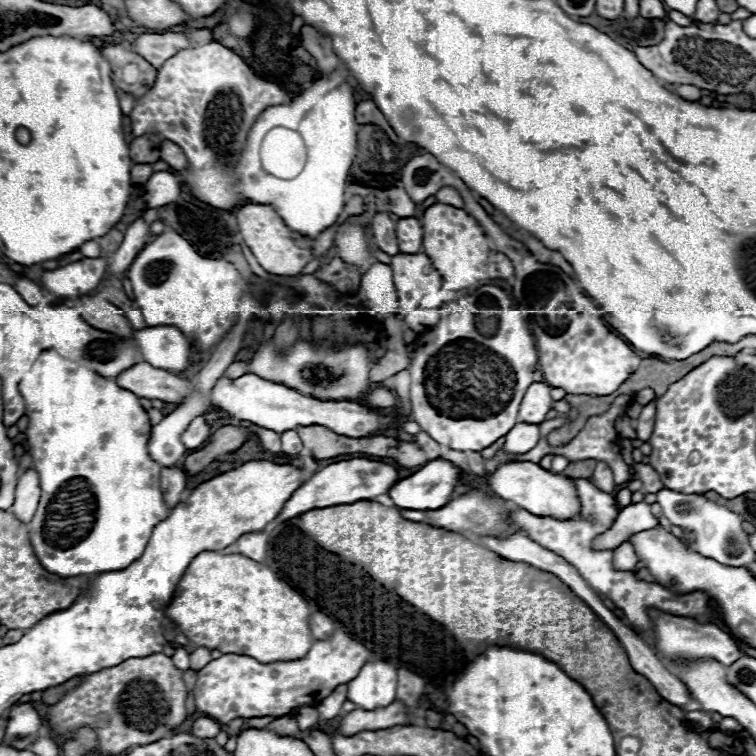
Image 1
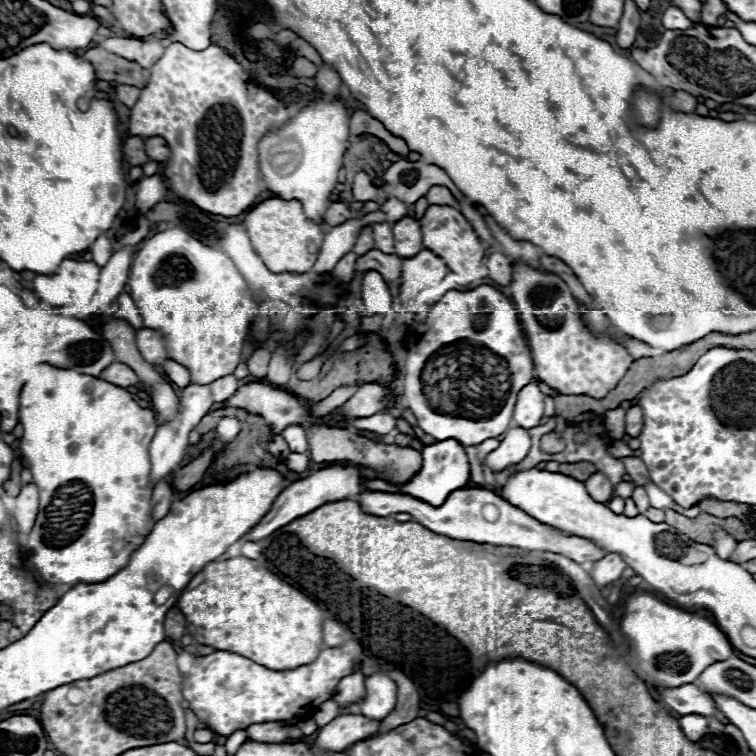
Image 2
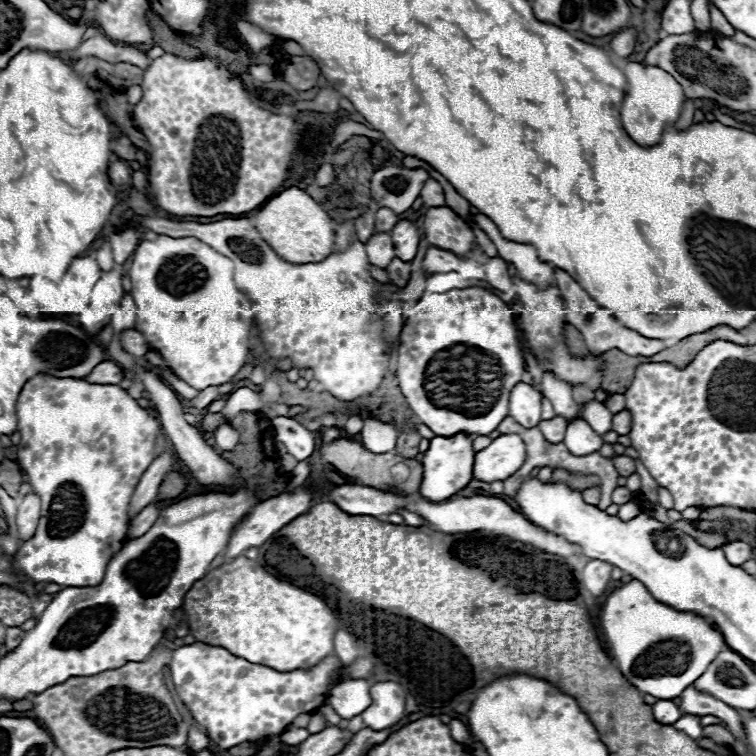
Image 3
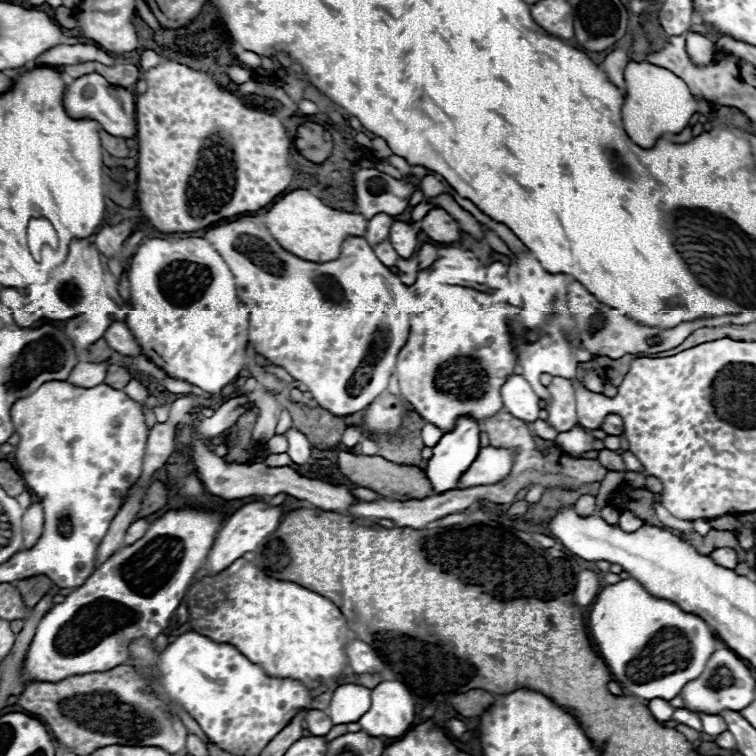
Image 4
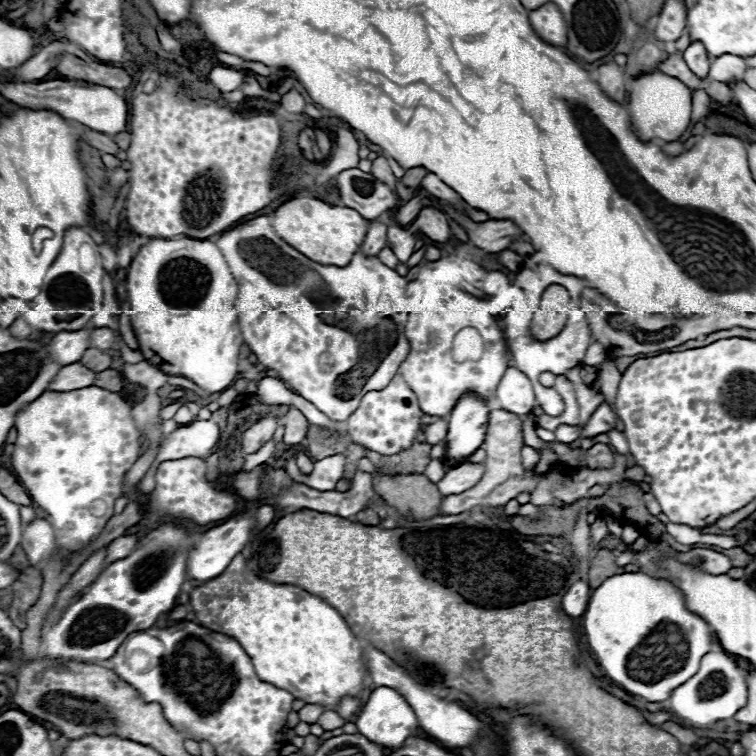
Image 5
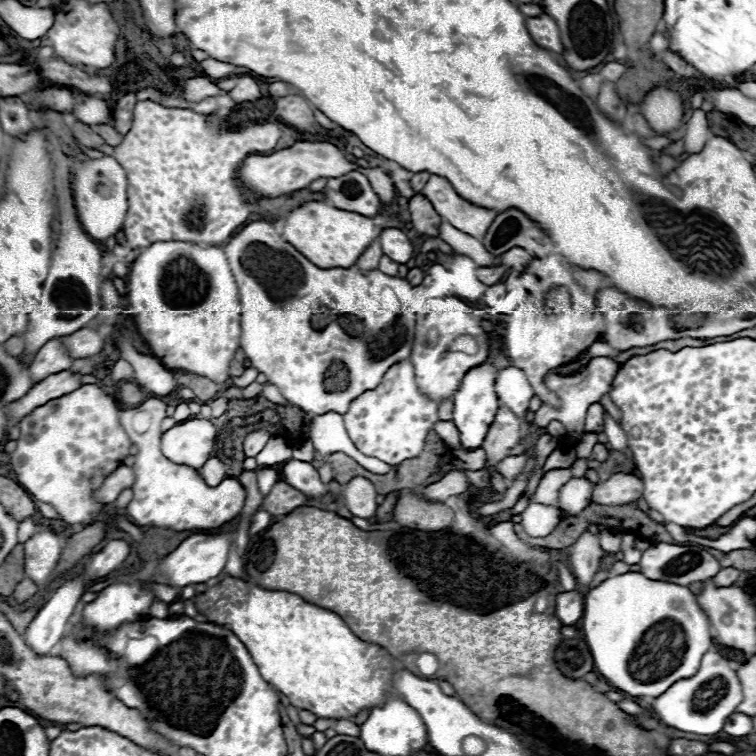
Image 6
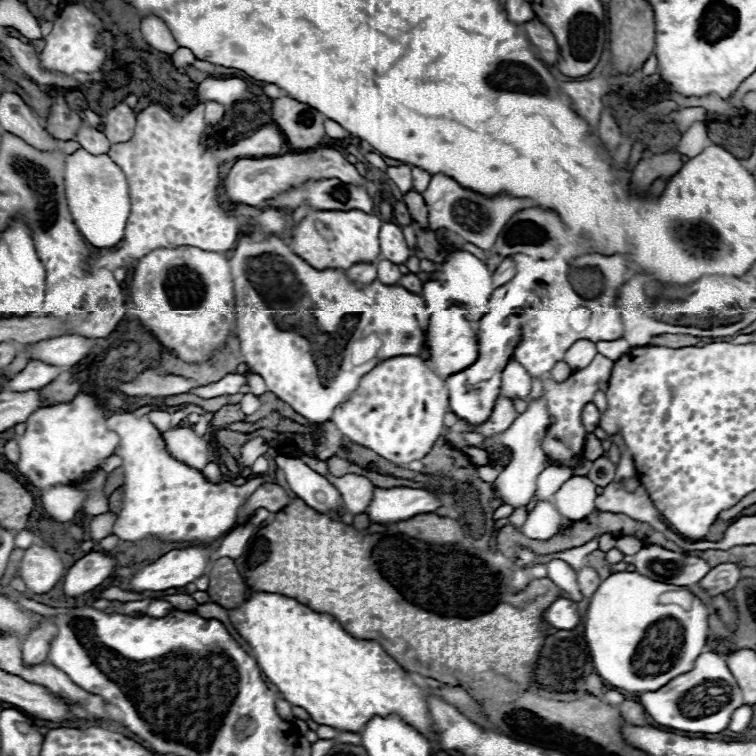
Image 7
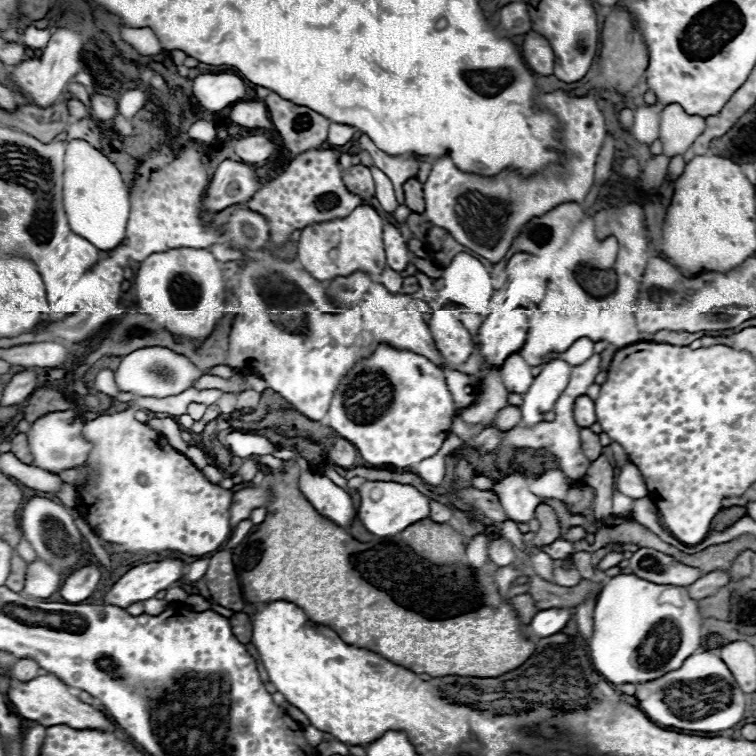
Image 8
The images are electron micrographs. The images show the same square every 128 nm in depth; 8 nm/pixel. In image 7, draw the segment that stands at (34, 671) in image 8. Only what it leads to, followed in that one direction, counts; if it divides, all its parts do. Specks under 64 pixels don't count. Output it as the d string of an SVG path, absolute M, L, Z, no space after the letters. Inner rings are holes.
M42 622L30 632L30 636L22 644L22 660L26 666L46 662L48 646L54 634L56 634L56 626L52 622Z

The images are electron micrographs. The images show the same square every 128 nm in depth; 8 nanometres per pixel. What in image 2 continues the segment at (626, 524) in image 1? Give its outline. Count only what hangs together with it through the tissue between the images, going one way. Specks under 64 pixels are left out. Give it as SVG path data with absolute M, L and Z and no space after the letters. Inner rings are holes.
M478 488L456 490L448 496L448 502L444 502L444 506L428 506L426 502L416 502L416 498L408 498L408 494L376 494L370 490L360 494L360 498L352 498L352 500L356 500L366 514L374 514L374 516L392 516L398 512L406 512L418 524L426 526L428 530L432 530L436 534L448 536L452 540L470 540L470 542L478 542L478 544L516 546L516 548L524 548L524 550L554 552L554 554L562 554L578 564L596 562L602 556L606 556L606 552L602 548L598 548L596 544L592 544L590 540L584 540L578 536L566 536L566 534L550 528L548 524L536 522L534 518L530 518L520 508L512 506L508 500L494 494L492 490L478 490ZM490 510L494 510L494 518L488 518Z

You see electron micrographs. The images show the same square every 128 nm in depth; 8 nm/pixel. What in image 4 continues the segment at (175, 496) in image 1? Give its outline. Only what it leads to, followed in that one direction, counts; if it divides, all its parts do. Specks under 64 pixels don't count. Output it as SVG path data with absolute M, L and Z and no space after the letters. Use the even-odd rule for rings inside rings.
M144 518L132 522L130 528L128 528L128 532L126 532L126 536L124 536L124 546L130 546L132 542L140 540L146 534L146 530L148 530L148 522Z

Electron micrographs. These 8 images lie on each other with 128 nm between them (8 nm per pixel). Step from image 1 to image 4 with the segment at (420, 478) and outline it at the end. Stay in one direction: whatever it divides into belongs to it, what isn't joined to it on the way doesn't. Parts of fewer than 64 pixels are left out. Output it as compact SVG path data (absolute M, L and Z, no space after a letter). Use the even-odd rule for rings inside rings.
M458 418L456 426L446 432L432 450L434 454L428 460L426 474L434 490L440 494L456 488L462 472L466 472L478 456L480 422L476 422L476 418Z

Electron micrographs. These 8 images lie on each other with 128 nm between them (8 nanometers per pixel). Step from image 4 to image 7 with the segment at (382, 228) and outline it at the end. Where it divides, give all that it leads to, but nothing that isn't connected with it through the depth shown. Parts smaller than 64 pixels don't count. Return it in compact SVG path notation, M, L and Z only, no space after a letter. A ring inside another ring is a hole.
M376 262L374 264L356 264L344 272L348 280L352 280L358 286L368 286L376 280Z

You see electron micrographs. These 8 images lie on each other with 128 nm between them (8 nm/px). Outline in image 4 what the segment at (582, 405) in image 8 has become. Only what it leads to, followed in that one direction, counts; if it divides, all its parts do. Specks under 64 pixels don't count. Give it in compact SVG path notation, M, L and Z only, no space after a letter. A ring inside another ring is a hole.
M608 414L608 418L604 418L600 430L604 430L604 432L610 434L610 436L620 436L620 434L624 432L624 428L622 428L622 418L620 418L618 414Z

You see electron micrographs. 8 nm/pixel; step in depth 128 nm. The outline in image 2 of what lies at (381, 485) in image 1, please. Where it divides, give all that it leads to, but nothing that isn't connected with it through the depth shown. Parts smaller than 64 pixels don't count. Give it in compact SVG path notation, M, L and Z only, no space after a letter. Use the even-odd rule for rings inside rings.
M330 466L330 468L322 468L314 474L310 474L308 478L302 478L294 484L290 484L288 488L284 488L280 492L280 496L276 498L276 502L272 502L272 508L268 510L268 514L248 532L244 534L244 538L240 538L242 542L246 540L262 540L266 538L268 534L276 532L280 526L286 526L288 522L292 522L294 518L298 516L304 516L304 514L310 514L312 510L324 506L326 502L338 502L338 500L344 500L344 498L350 498L350 496L356 496L360 492L366 490L366 486L360 484L364 476L358 474L356 468L342 468L342 466Z

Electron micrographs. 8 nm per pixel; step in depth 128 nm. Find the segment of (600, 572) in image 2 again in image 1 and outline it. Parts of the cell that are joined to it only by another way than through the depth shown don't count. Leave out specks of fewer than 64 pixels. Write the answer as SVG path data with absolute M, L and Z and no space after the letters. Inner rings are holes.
M624 542L620 544L616 550L614 550L614 568L616 570L624 570L624 572L630 572L634 570L638 564L638 556L634 554L634 548Z

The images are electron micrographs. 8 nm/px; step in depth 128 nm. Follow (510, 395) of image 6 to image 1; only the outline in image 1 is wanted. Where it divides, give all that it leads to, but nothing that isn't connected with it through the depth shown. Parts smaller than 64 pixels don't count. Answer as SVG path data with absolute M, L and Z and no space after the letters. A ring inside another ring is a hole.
M534 382L528 390L526 396L520 404L518 410L518 422L526 422L526 424L540 424L544 422L548 410L552 406L552 398L550 398L550 386L544 382Z

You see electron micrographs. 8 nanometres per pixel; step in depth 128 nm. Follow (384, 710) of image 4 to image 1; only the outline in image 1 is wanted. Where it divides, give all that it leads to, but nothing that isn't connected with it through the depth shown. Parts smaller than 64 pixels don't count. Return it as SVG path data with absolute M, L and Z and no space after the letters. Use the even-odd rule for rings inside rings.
M366 662L360 674L348 682L348 700L358 704L364 710L376 710L390 706L396 698L396 668L386 662Z

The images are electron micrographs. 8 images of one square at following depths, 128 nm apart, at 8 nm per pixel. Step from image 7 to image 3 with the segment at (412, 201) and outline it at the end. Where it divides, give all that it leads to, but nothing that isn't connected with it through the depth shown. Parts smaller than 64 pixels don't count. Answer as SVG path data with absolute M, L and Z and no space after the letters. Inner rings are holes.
M448 206L428 208L424 216L424 234L432 246L450 250L458 256L464 256L474 242L474 234L466 220L462 220Z

